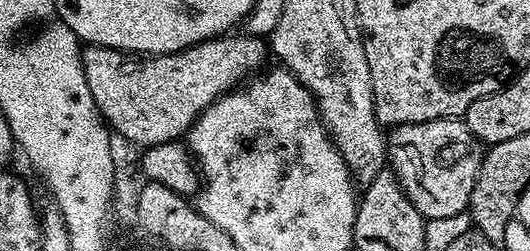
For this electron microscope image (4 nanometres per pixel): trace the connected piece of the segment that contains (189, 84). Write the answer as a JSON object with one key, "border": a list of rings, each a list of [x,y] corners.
{"border":[[[229,33],[221,35],[214,39],[207,39],[205,43],[195,43],[192,47],[187,47],[184,51],[175,51],[169,55],[154,55],[151,57],[141,58],[140,63],[128,63],[129,56],[123,51],[114,49],[113,47],[98,47],[95,45],[88,45],[82,51],[82,65],[86,73],[86,85],[90,85],[90,93],[96,102],[96,108],[100,110],[101,116],[109,128],[113,132],[116,131],[124,139],[129,139],[132,143],[140,143],[141,148],[153,147],[159,143],[171,143],[179,140],[181,137],[187,136],[188,130],[191,129],[193,121],[202,114],[210,104],[216,99],[221,99],[223,95],[227,95],[230,91],[235,91],[237,87],[241,86],[249,77],[255,76],[257,72],[265,66],[263,65],[267,59],[270,59],[270,47],[267,42],[259,35],[249,35],[247,33]]]}

